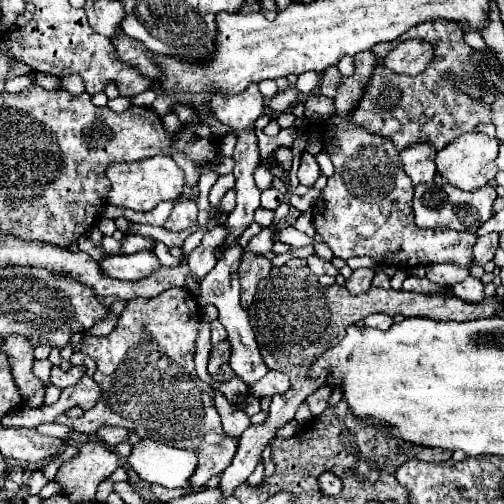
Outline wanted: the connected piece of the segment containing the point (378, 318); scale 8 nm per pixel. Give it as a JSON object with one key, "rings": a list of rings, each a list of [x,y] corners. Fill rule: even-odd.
{"rings":[[[372,314],[368,318],[364,318],[360,324],[364,326],[370,326],[370,328],[388,328],[392,326],[392,316],[386,316],[386,314]]]}

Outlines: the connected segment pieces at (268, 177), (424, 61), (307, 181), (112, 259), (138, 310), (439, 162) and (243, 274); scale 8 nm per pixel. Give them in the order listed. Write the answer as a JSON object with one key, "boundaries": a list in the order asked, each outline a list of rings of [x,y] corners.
{"boundaries":[[[[260,165],[254,172],[254,179],[256,186],[263,191],[271,186],[273,176],[264,165]]],[[[419,39],[399,43],[384,58],[384,64],[393,71],[416,76],[432,62],[432,44]]],[[[306,152],[304,160],[300,160],[300,168],[298,168],[298,180],[300,180],[300,184],[312,188],[314,182],[318,180],[318,176],[320,176],[320,166],[316,162],[316,156],[312,156],[312,154]]],[[[142,250],[136,254],[106,256],[98,264],[106,276],[112,276],[118,280],[140,280],[140,278],[152,274],[152,270],[160,268],[158,258],[150,250]]],[[[170,288],[168,292],[162,292],[154,298],[126,302],[126,308],[118,318],[116,328],[108,336],[86,336],[80,346],[80,352],[86,352],[96,362],[96,372],[92,378],[102,388],[100,400],[94,408],[86,410],[74,420],[60,414],[54,422],[70,426],[86,436],[94,436],[96,430],[102,426],[122,426],[138,434],[140,438],[156,440],[174,448],[194,450],[200,460],[190,480],[190,488],[200,488],[212,476],[222,474],[236,454],[238,438],[232,438],[224,432],[220,414],[214,406],[214,388],[202,382],[200,376],[194,372],[194,340],[200,322],[200,316],[196,316],[196,312],[200,312],[200,306],[186,288]]],[[[462,134],[460,138],[456,138],[454,142],[450,142],[448,146],[444,146],[442,150],[438,150],[436,154],[436,168],[438,174],[444,176],[452,186],[462,188],[462,190],[476,190],[486,186],[498,172],[494,158],[498,152],[498,140],[496,138],[488,138],[486,134]]],[[[242,258],[240,260],[240,268],[238,268],[238,276],[240,276],[240,304],[248,310],[254,294],[256,294],[256,286],[262,278],[268,276],[268,272],[272,270],[272,262],[268,258]]]]}

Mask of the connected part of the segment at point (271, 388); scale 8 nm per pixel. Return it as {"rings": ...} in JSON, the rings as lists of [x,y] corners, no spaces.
{"rings":[[[268,370],[268,374],[266,374],[266,376],[264,376],[252,390],[254,390],[254,394],[258,394],[258,398],[262,398],[262,396],[274,396],[274,394],[280,394],[280,392],[284,392],[288,386],[290,386],[290,378],[288,378],[288,374]]]}

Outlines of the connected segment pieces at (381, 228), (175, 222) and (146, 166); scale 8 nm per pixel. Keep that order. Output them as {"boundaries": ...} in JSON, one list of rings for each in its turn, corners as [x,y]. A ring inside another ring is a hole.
{"boundaries":[[[[334,116],[330,126],[328,136],[332,142],[328,150],[336,172],[328,178],[328,186],[320,192],[312,208],[312,222],[322,240],[332,248],[334,256],[342,260],[370,256],[376,264],[394,264],[404,270],[440,262],[468,268],[472,262],[472,246],[478,236],[472,232],[432,232],[416,228],[412,212],[414,186],[402,170],[394,144],[366,132],[342,116]]],[[[182,200],[172,208],[172,214],[166,220],[166,230],[182,232],[196,222],[196,216],[198,216],[196,202],[194,200]]],[[[152,156],[138,162],[116,162],[106,168],[106,176],[110,180],[110,190],[106,196],[108,204],[130,208],[136,212],[148,212],[156,208],[160,202],[178,200],[184,190],[184,172],[170,156]]]]}

